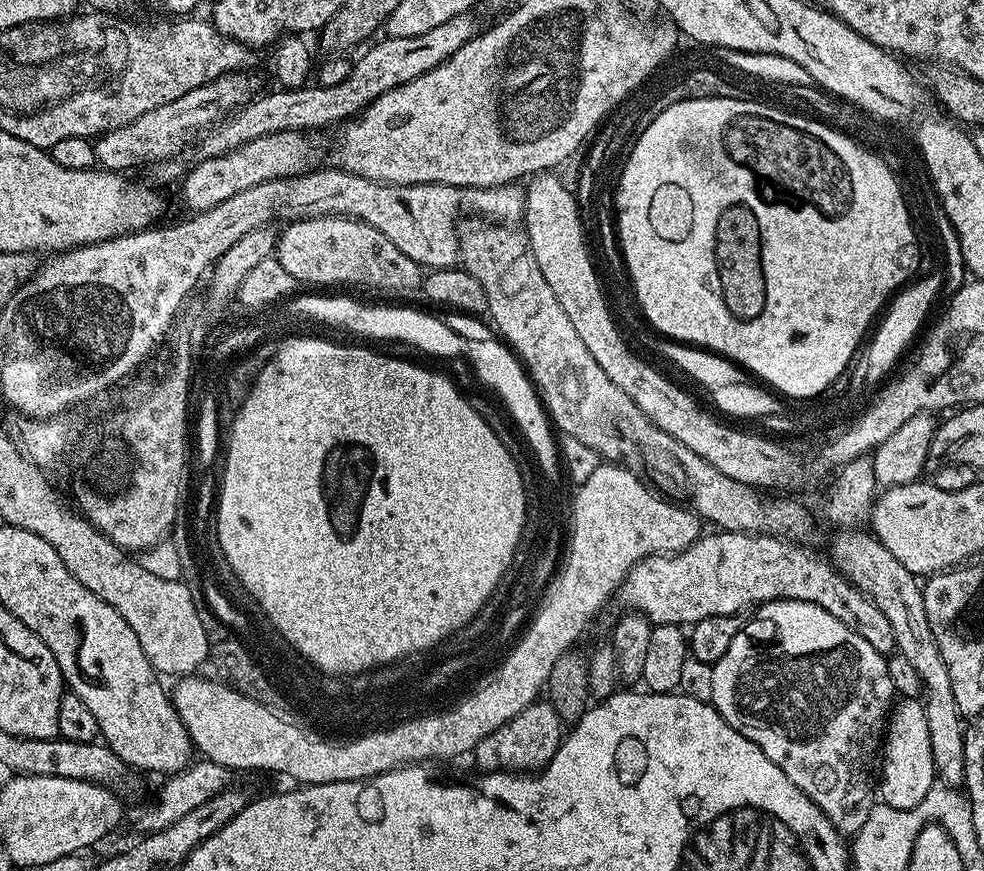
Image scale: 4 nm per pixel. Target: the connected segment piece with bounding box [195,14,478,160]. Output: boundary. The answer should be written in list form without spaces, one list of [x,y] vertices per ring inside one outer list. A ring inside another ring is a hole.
[[[465,14],[452,17],[448,22],[442,23],[442,26],[417,37],[388,36],[384,40],[377,39],[368,46],[373,48],[365,47],[359,53],[361,56],[355,57],[350,74],[346,74],[346,78],[342,78],[338,86],[305,86],[275,90],[276,92],[268,92],[265,96],[257,95],[203,133],[195,145],[195,155],[202,160],[224,156],[231,148],[242,146],[254,138],[262,138],[275,132],[305,133],[308,128],[324,128],[327,124],[336,123],[339,125],[355,117],[382,94],[434,70],[434,66],[446,62],[458,50],[462,50],[462,46],[466,46],[466,42],[470,42],[478,34],[476,20],[472,16],[474,15]]]

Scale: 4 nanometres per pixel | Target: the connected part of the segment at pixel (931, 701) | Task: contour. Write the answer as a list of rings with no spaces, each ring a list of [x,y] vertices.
[[[840,530],[835,533],[837,536],[832,540],[832,556],[830,563],[844,579],[851,582],[863,596],[890,622],[890,630],[894,632],[896,652],[918,670],[918,678],[922,692],[922,705],[926,716],[926,730],[929,731],[930,750],[932,751],[933,766],[936,768],[936,775],[945,785],[960,786],[964,782],[964,728],[962,717],[958,706],[954,702],[954,690],[950,690],[950,674],[946,674],[946,666],[942,662],[942,654],[938,654],[938,646],[934,634],[928,625],[926,608],[924,606],[924,594],[921,581],[882,542],[877,540],[868,530]]]

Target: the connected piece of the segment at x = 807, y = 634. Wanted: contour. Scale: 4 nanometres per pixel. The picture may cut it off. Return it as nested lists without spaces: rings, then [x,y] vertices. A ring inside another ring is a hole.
[[[771,600],[769,604],[759,605],[755,612],[756,617],[753,620],[745,619],[738,634],[734,634],[734,642],[730,642],[726,654],[722,654],[722,658],[718,658],[718,662],[712,665],[714,694],[710,703],[720,711],[728,725],[738,730],[738,734],[750,738],[750,742],[754,742],[754,746],[758,746],[758,750],[762,750],[762,754],[766,754],[766,758],[770,758],[770,762],[774,762],[774,766],[778,766],[778,770],[782,770],[782,774],[786,774],[786,778],[790,778],[790,782],[794,782],[794,786],[798,786],[798,790],[806,794],[806,798],[810,798],[820,807],[822,814],[826,814],[837,832],[848,838],[855,837],[856,833],[862,830],[862,822],[870,818],[870,810],[878,800],[874,791],[874,773],[878,768],[878,753],[882,748],[888,714],[894,704],[894,689],[890,682],[885,653],[874,650],[874,646],[870,646],[870,642],[866,642],[862,634],[854,634],[854,630],[850,630],[846,622],[838,622],[834,614],[822,610],[822,606],[814,602]]]

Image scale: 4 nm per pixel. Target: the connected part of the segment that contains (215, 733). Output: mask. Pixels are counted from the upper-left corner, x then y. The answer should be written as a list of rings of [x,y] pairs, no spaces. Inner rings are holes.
[[[600,462],[594,472],[587,478],[586,482],[582,482],[575,489],[576,493],[572,492],[570,496],[570,532],[572,528],[572,549],[567,549],[566,555],[563,557],[562,563],[559,565],[558,571],[548,581],[548,584],[544,587],[543,595],[540,597],[539,603],[535,605],[534,614],[536,617],[532,621],[527,621],[526,627],[523,629],[522,635],[512,644],[510,651],[499,662],[498,667],[487,677],[488,681],[485,682],[481,688],[476,688],[469,694],[465,700],[457,702],[453,708],[448,708],[445,712],[432,712],[429,716],[416,716],[413,720],[401,719],[399,722],[393,723],[391,726],[380,726],[375,730],[369,730],[363,734],[353,735],[353,740],[327,740],[319,731],[311,730],[307,732],[304,728],[299,728],[296,724],[291,724],[288,720],[283,720],[279,716],[279,711],[267,708],[264,704],[254,702],[254,698],[246,698],[241,692],[236,692],[233,688],[228,687],[227,684],[221,682],[219,679],[211,678],[207,680],[206,677],[200,676],[204,674],[193,674],[191,676],[182,676],[175,681],[176,684],[173,688],[170,688],[170,699],[173,706],[176,708],[176,713],[182,718],[182,722],[186,726],[189,736],[192,738],[192,742],[195,751],[199,753],[205,760],[213,760],[218,762],[218,766],[226,766],[229,770],[235,770],[236,768],[240,772],[256,772],[261,768],[264,772],[277,772],[280,776],[289,776],[292,782],[297,785],[303,786],[305,784],[325,784],[326,782],[354,782],[355,780],[369,780],[371,776],[377,776],[383,772],[389,772],[395,768],[403,768],[405,764],[418,764],[421,762],[429,762],[428,760],[452,760],[455,756],[464,756],[471,753],[478,746],[478,742],[482,742],[482,738],[486,738],[486,734],[494,734],[494,730],[498,730],[498,726],[502,726],[506,722],[510,722],[510,718],[514,718],[514,714],[522,714],[522,710],[526,710],[526,706],[537,703],[538,697],[536,696],[545,691],[548,679],[550,678],[550,670],[554,670],[554,662],[558,662],[558,658],[562,658],[564,652],[569,651],[573,647],[572,644],[588,627],[592,624],[592,619],[599,614],[604,608],[604,603],[608,599],[617,595],[620,583],[624,581],[625,576],[628,575],[629,570],[637,564],[640,560],[645,560],[648,556],[663,556],[665,554],[675,554],[678,552],[684,552],[688,549],[695,540],[700,539],[702,535],[701,521],[698,519],[695,512],[689,510],[687,507],[681,506],[676,502],[669,502],[663,495],[657,494],[643,479],[638,478],[637,473],[621,466],[616,462]]]

